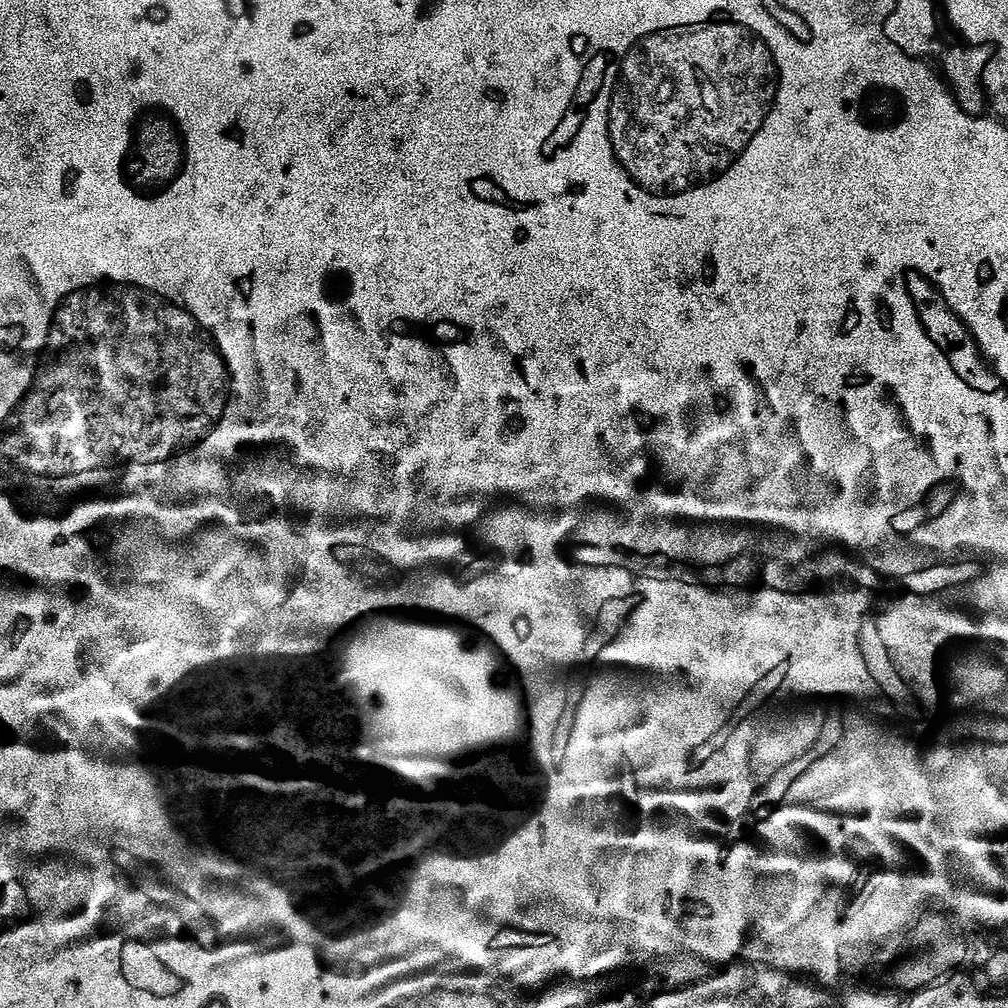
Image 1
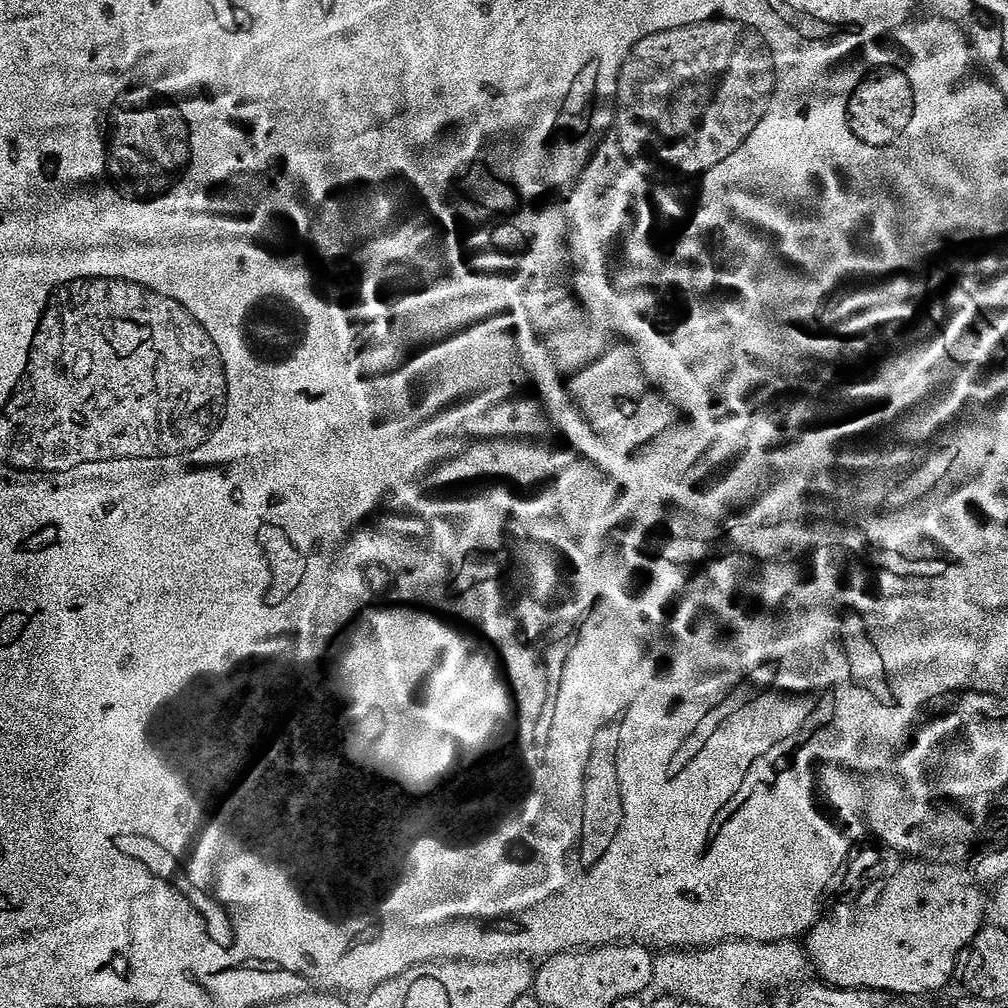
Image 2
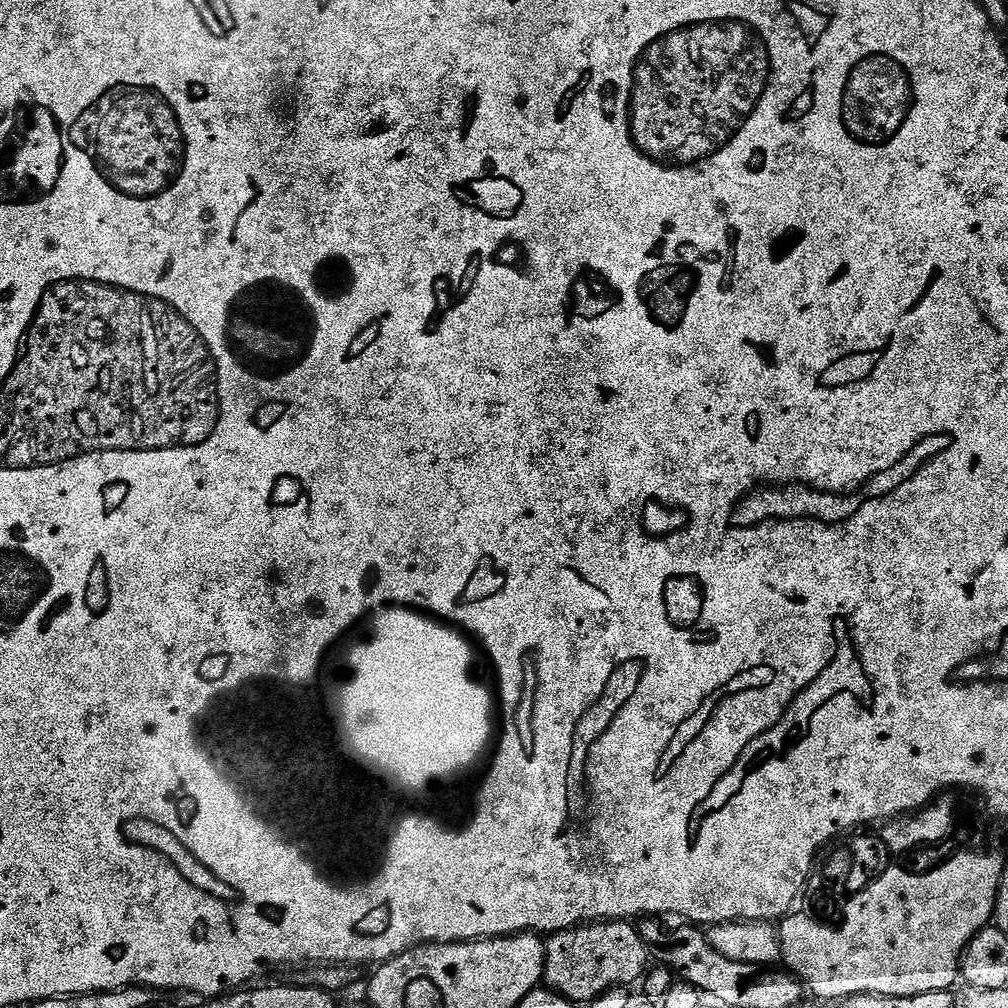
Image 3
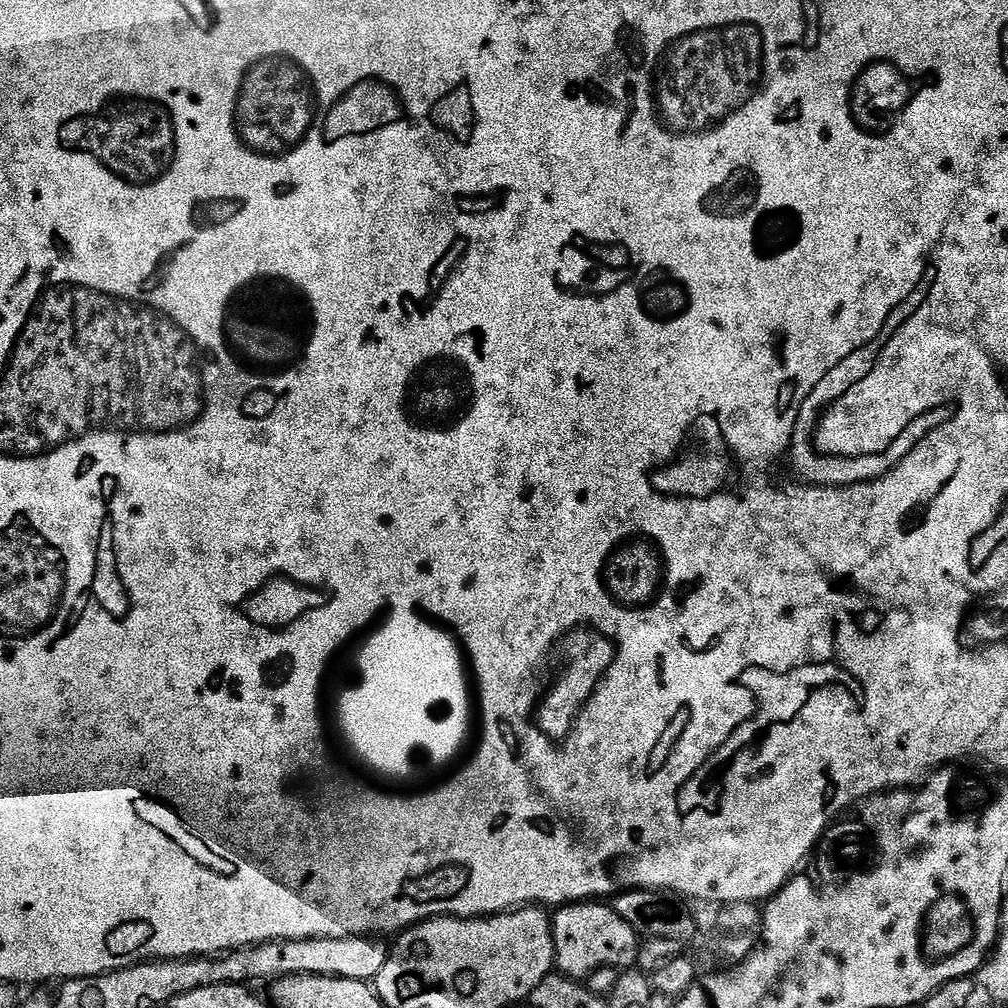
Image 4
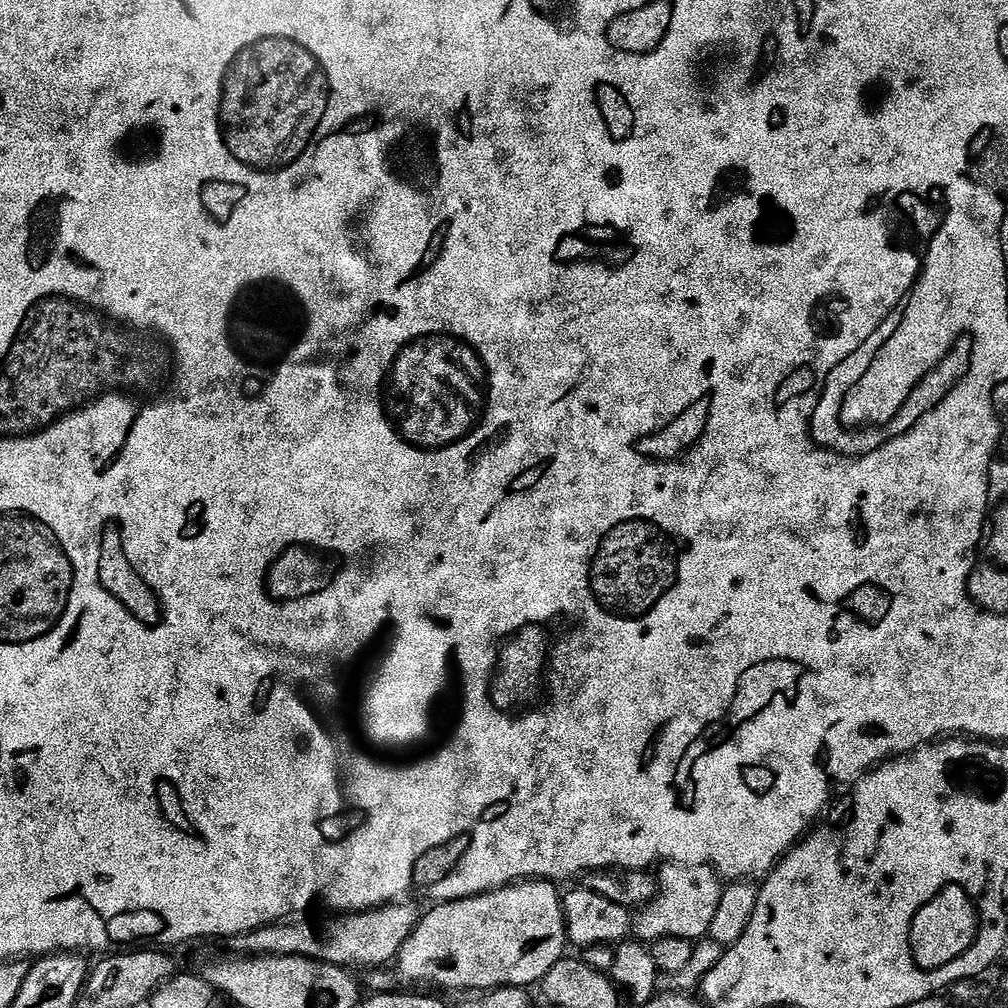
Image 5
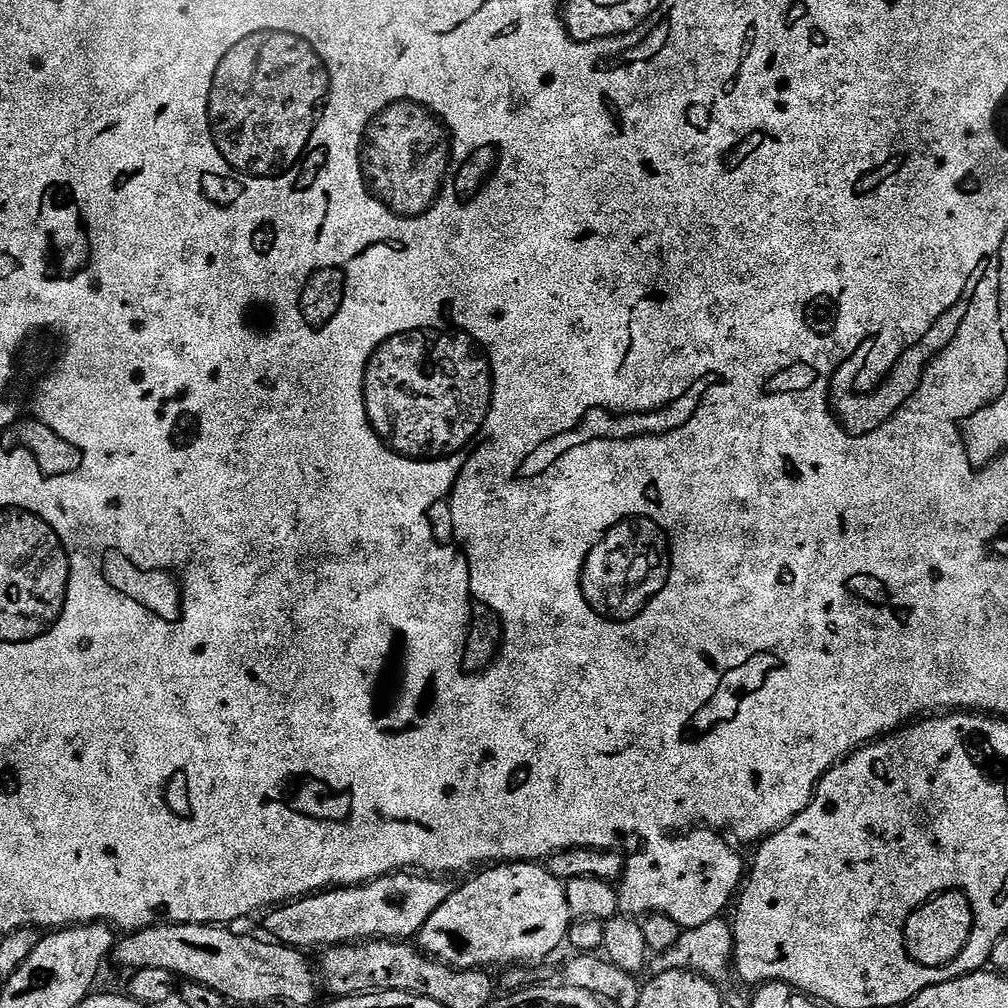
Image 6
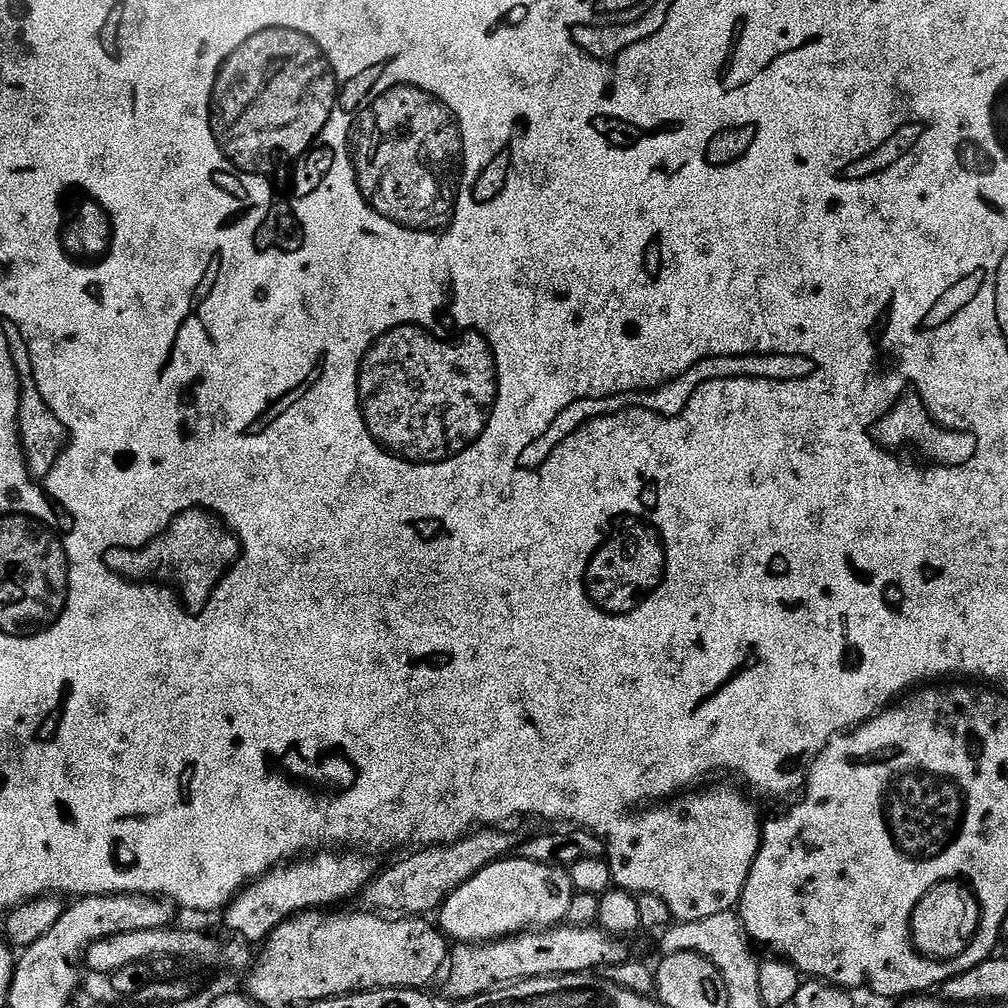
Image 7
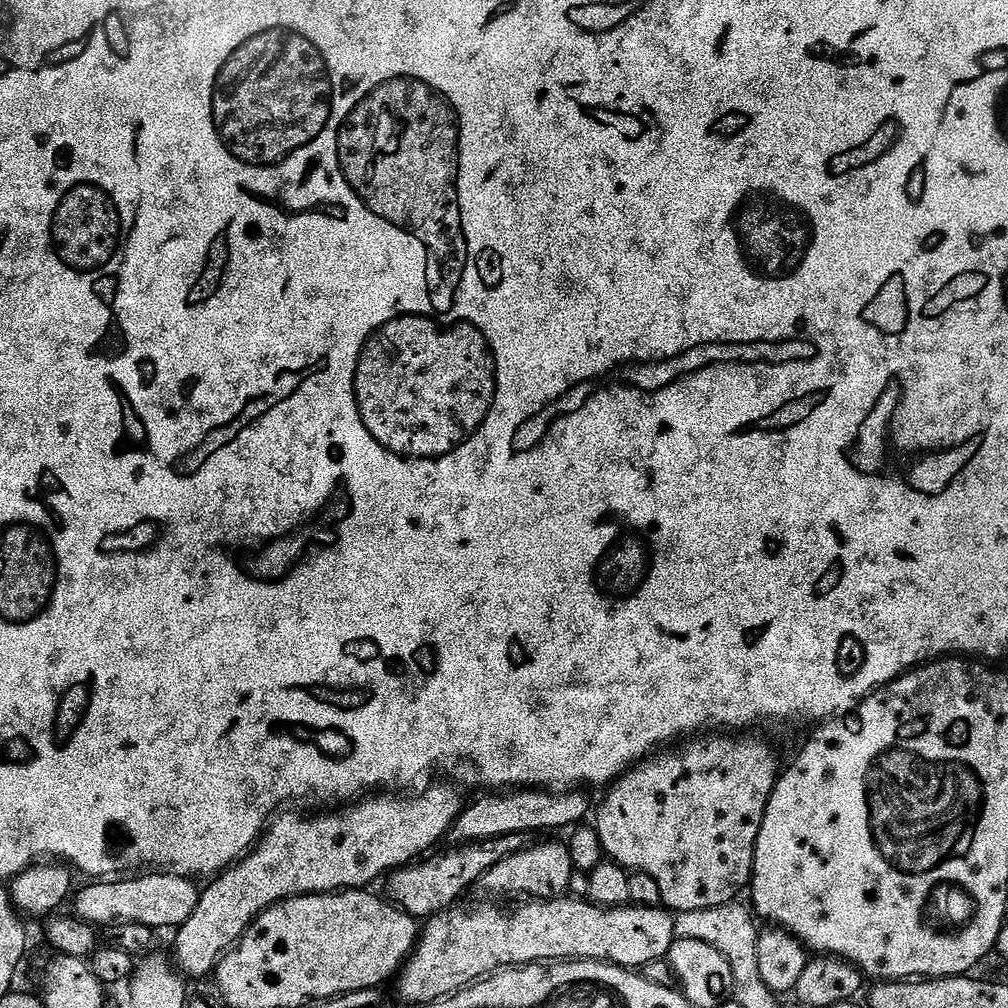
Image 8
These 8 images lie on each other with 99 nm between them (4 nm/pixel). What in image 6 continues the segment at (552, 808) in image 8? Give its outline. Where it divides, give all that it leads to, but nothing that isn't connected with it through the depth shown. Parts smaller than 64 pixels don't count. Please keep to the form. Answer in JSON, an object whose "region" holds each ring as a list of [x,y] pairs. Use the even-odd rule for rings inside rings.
{"region":[[[407,871],[380,876],[369,884],[333,888],[277,907],[265,915],[269,916],[264,920],[264,928],[275,943],[301,950],[338,948],[343,944],[358,944],[370,940],[408,942],[419,937],[429,918],[446,902],[450,895],[450,888],[447,888],[444,883],[445,881],[440,878],[429,878],[424,874],[409,874]]]}

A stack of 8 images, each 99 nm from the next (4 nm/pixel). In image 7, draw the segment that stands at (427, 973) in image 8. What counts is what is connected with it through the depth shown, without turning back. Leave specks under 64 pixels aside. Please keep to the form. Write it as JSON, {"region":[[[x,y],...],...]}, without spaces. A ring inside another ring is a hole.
{"region":[[[557,926],[547,930],[522,932],[497,940],[489,943],[486,950],[480,946],[457,943],[451,949],[450,959],[446,965],[446,976],[452,980],[446,981],[444,988],[453,996],[453,1001],[459,1002],[468,1000],[471,996],[481,996],[483,992],[491,992],[497,986],[514,984],[518,980],[533,980],[539,976],[569,976],[575,972],[588,974],[593,970],[604,970],[613,964],[621,964],[627,960],[626,948],[618,942],[621,941],[618,941],[615,935],[605,932],[600,926]]]}

